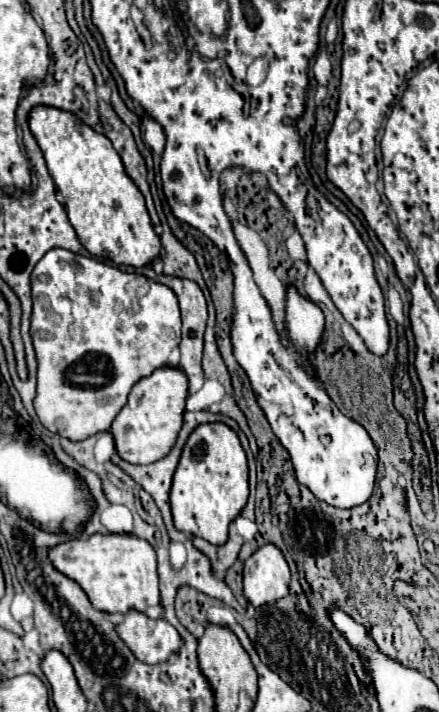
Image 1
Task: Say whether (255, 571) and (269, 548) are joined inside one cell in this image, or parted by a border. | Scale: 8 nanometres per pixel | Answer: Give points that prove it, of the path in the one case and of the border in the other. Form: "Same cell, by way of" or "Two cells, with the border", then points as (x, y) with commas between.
Same cell, by way of (257, 572)

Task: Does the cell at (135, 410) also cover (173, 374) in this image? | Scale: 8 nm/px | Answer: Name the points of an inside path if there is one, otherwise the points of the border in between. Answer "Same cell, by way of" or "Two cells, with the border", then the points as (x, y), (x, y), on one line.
Same cell, by way of (136, 411)

